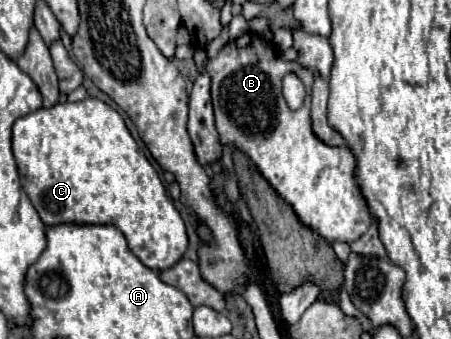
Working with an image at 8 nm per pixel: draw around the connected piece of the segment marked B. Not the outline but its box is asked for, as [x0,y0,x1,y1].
[206,32,372,242]

